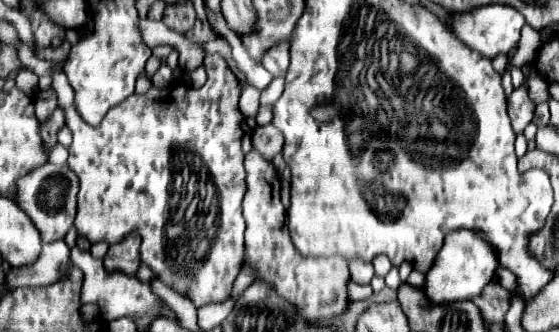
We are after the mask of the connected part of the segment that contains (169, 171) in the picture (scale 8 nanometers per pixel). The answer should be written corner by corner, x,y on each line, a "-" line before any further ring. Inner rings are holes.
207,55
205,57
205,69
207,69
207,81
203,87
199,89
185,89
185,93
175,93
173,87
165,87
161,89
151,89
147,95
131,95
129,99
125,99
123,103
119,103
117,107
113,107
105,119
101,121
101,125
91,127
87,125
77,111
73,109
73,89
67,81
65,73
55,73
53,75
53,89
59,97
59,105
65,109
65,123
73,133
73,143
69,147
69,167
79,175
81,181
81,189
79,189
79,207
77,207
77,217
75,217
75,227
77,233
89,241
89,243
97,243
97,241
105,241
109,245
113,245
122,241
124,236
135,231
141,235
141,263
149,265
155,273
155,277
159,281
163,281
167,287
171,287
173,291
177,291
179,295
185,295
187,299
191,299
195,303
195,307
203,307
207,303
217,303
217,301
225,301
231,293
231,285
235,281
235,277
241,271
243,265
243,231
245,231
245,219
241,213
241,199
245,195
245,169
243,169
243,151
241,151
241,111
237,107
239,103
239,85
235,75
231,73
231,69
227,67
225,59
221,55

